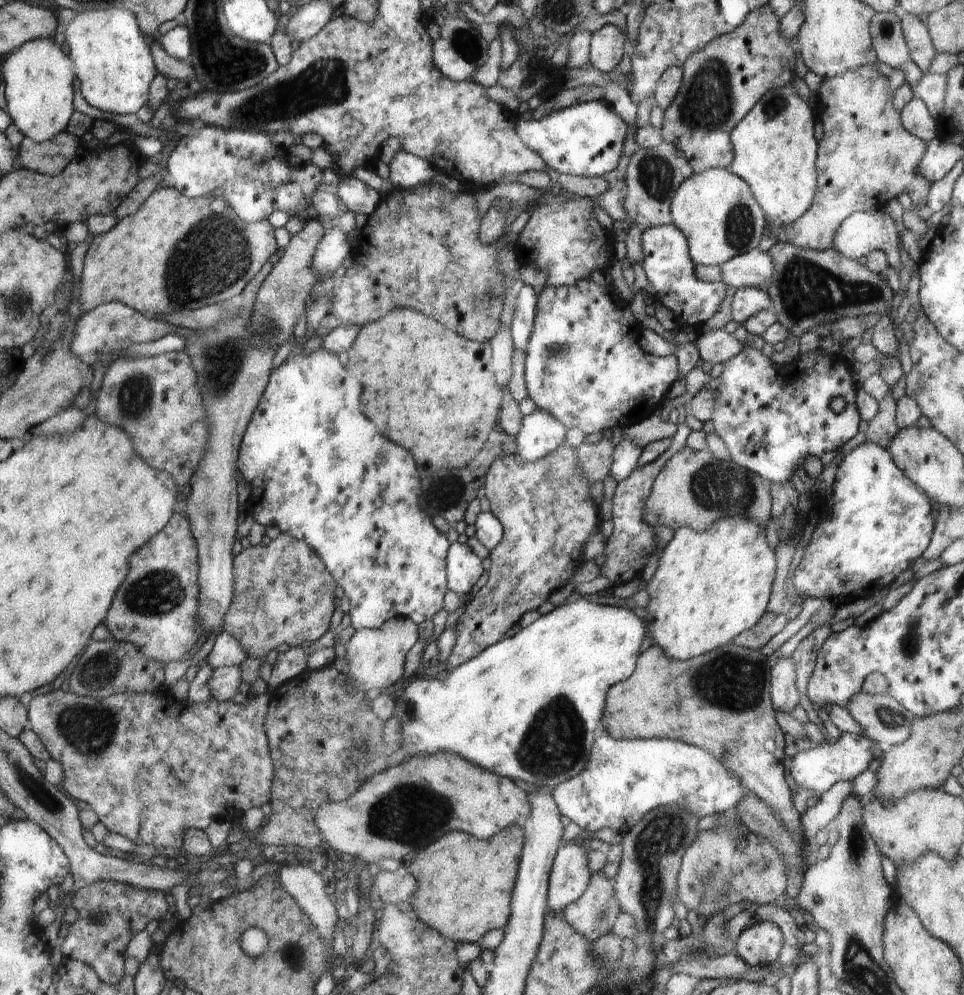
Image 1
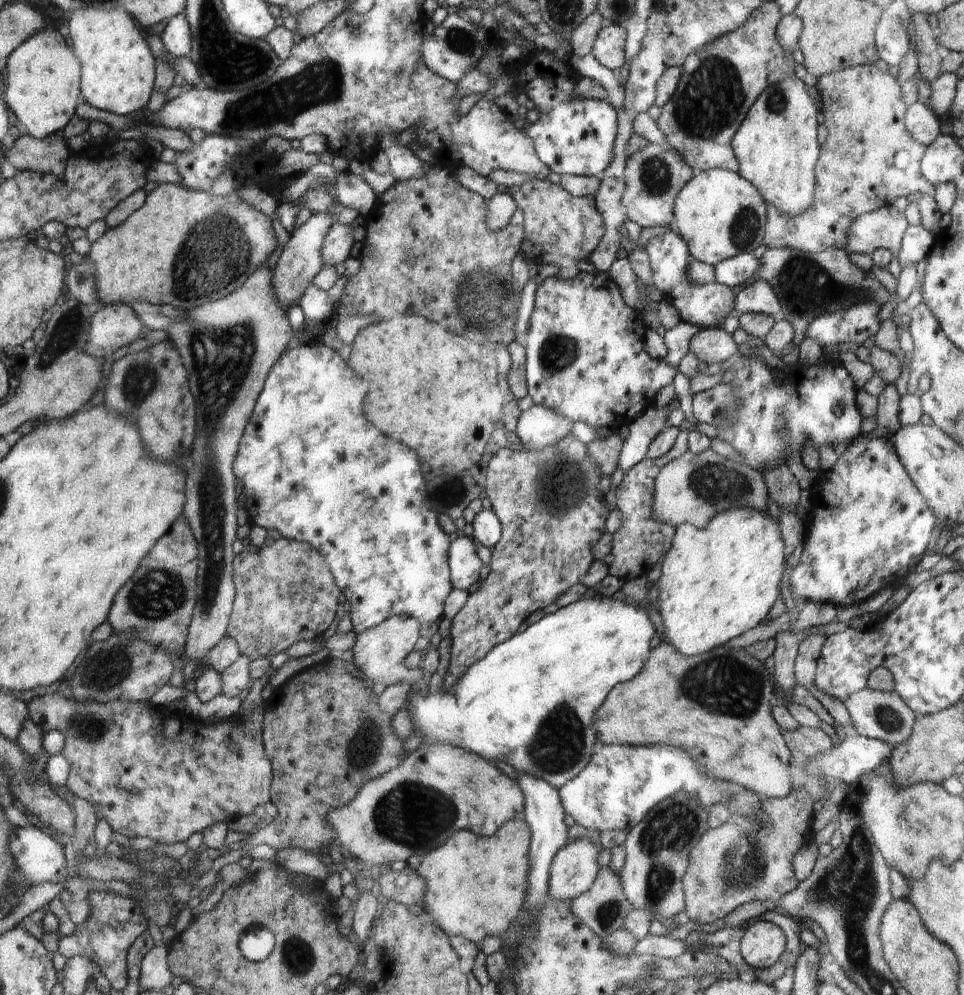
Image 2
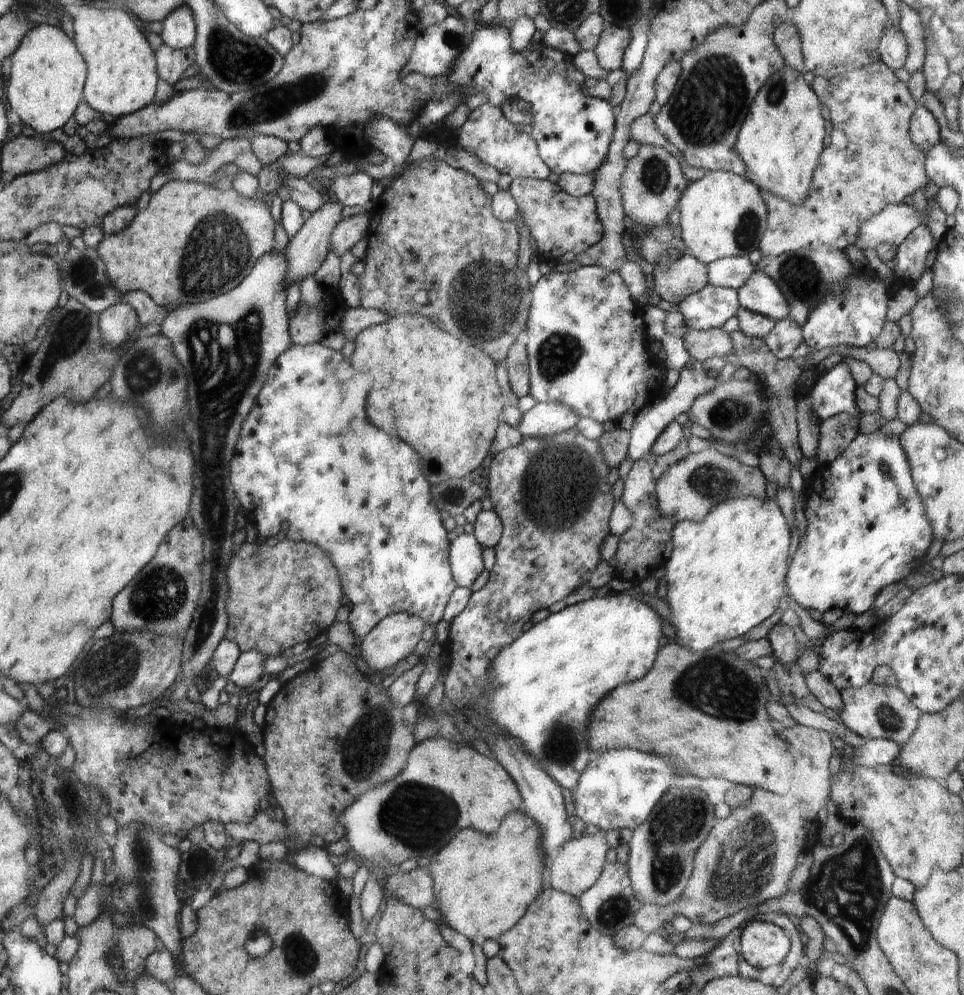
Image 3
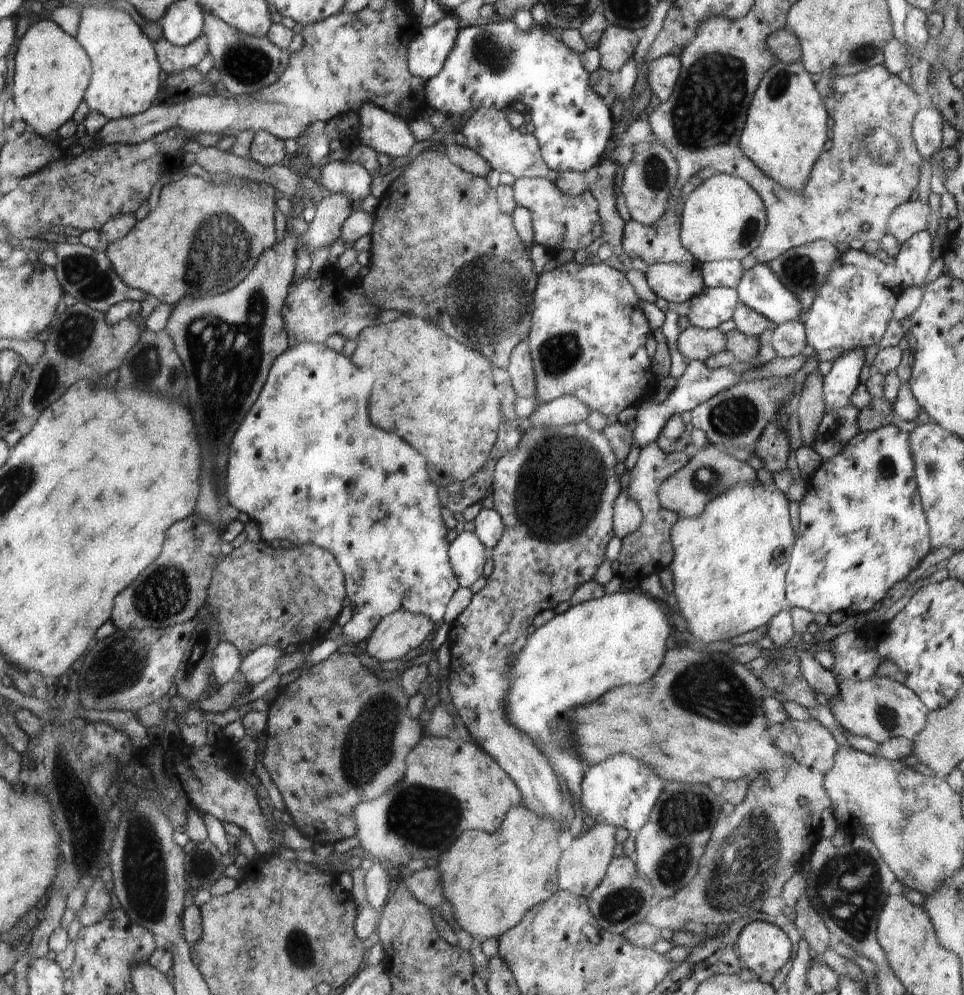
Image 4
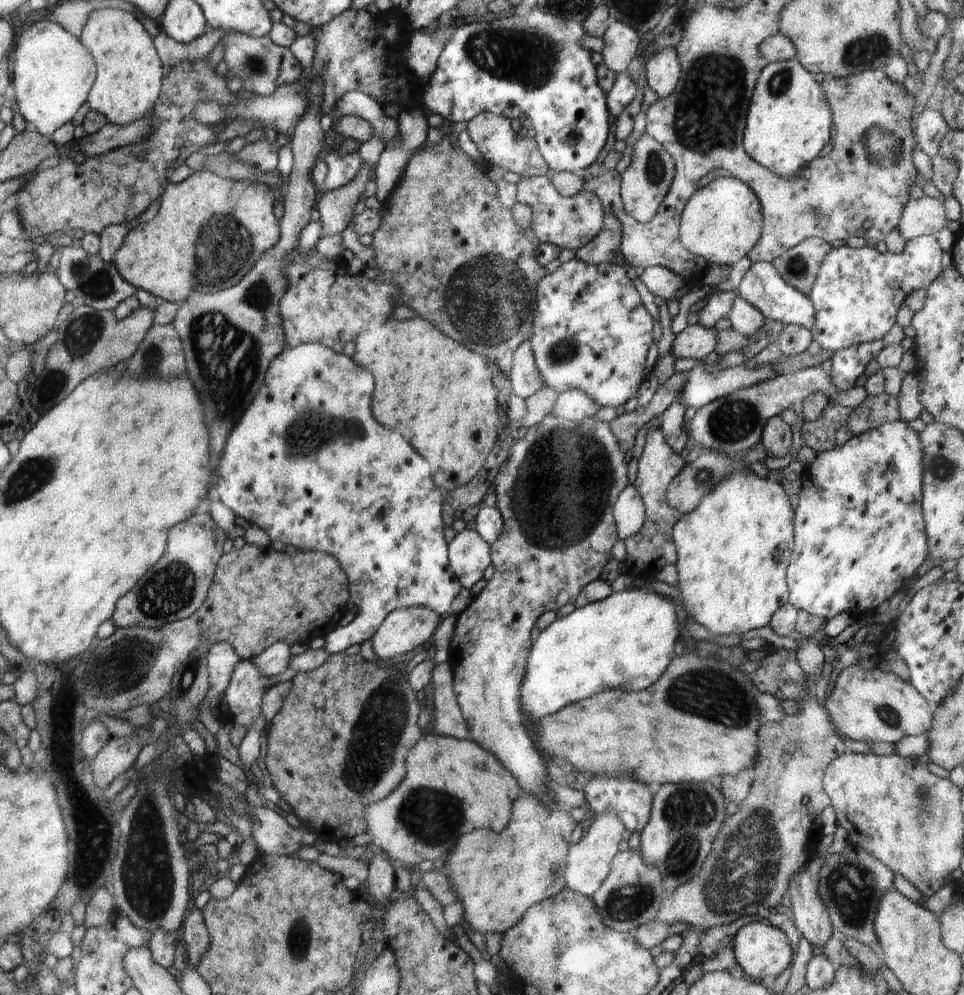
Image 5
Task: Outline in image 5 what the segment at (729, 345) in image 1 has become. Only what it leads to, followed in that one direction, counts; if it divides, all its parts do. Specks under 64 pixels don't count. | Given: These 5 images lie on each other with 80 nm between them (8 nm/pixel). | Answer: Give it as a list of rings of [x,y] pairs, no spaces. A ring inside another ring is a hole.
[[[696,323],[688,325],[675,336],[670,354],[676,359],[703,359],[715,350],[717,332]]]

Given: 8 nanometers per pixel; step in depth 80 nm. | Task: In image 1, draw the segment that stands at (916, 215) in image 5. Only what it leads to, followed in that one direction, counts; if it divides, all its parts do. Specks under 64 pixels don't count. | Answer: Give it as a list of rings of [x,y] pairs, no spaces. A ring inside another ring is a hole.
[[[876,209],[875,211],[856,211],[842,224],[837,231],[833,248],[841,255],[858,261],[862,256],[868,256],[872,251],[883,250],[886,253],[888,265],[893,266],[898,274],[901,273],[902,256],[900,256],[900,240],[898,240],[898,228],[894,220],[886,210]]]

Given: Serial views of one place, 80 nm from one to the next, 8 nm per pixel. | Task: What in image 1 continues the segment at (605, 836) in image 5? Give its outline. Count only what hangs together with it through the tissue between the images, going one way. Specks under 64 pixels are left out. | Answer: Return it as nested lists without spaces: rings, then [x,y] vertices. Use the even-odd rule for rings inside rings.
[[[578,841],[560,848],[551,868],[548,911],[563,911],[587,890],[592,879],[588,849],[586,842]]]

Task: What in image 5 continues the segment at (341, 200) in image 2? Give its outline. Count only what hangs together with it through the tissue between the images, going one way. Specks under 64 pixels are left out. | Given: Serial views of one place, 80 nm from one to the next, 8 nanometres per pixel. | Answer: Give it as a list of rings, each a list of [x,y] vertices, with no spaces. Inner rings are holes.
[[[338,147],[333,148],[333,151],[329,152],[325,158],[327,175],[324,184],[326,191],[339,189],[345,184],[351,183],[364,165],[358,152],[340,156],[337,150]]]

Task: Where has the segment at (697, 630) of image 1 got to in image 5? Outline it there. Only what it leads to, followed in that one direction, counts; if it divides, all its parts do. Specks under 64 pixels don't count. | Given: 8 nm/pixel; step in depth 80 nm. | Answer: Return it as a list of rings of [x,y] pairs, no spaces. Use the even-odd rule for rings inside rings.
[[[739,470],[723,478],[710,489],[698,508],[685,514],[674,526],[675,547],[678,549],[680,590],[688,612],[704,628],[715,634],[744,634],[771,622],[772,615],[789,602],[787,567],[790,566],[795,536],[792,534],[792,506],[788,494],[778,482],[761,478],[754,471]]]

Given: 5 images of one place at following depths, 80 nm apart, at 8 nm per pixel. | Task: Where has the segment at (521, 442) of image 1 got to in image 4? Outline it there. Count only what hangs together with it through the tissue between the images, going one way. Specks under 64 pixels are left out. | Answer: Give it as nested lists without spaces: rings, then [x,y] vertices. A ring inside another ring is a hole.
[[[564,395],[560,398],[552,399],[530,415],[529,419],[534,425],[554,425],[564,426],[567,424],[578,424],[589,415],[587,404],[575,396]]]

